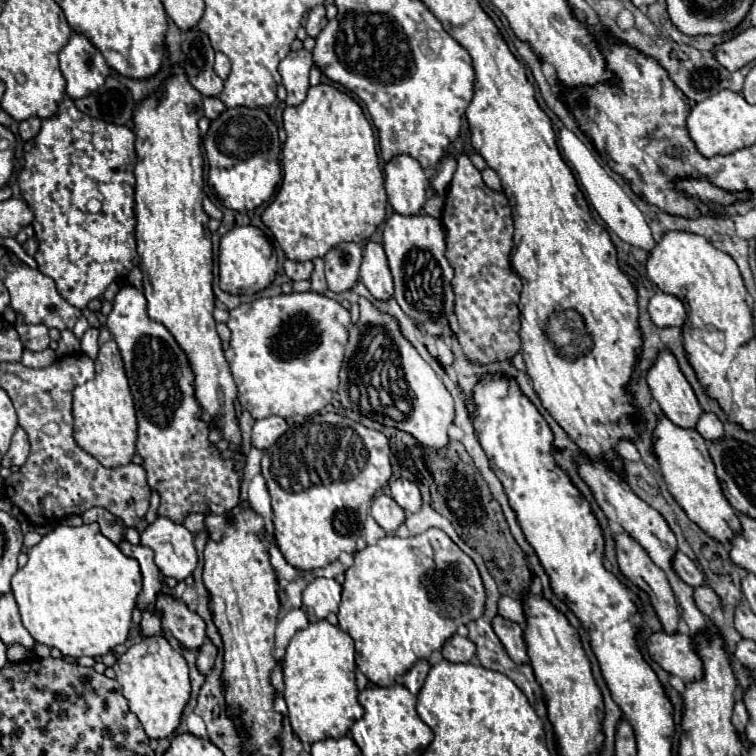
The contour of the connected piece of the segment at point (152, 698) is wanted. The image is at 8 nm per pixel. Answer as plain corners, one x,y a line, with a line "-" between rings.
165,636
139,638
123,656
117,658
115,678
123,688
123,696
129,700
131,712
141,720
149,738
167,738
179,726
181,712
189,700
189,668
179,650
175,650

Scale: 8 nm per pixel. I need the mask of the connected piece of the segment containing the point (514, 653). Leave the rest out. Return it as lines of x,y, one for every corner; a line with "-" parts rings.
495,616
491,622
495,634
499,636
499,640
503,642
507,654
511,656
511,660
515,660
515,664
523,664
529,662
527,656
527,648
523,644
523,628
511,620
505,620
503,616

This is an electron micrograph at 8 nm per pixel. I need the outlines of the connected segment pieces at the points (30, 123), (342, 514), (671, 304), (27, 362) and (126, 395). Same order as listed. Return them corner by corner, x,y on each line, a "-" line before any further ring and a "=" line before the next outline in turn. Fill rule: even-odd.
37,116
19,122
19,134
21,134
23,140
31,140
31,138
35,138
37,132
39,132
39,128
41,128
41,118
37,118
=
335,412
309,416
303,424
291,426
271,448
263,452
261,466
271,494
275,544
291,566
315,570
337,560
341,552
355,552
355,542
361,536
371,500
391,478
389,454
389,440
383,432
365,428
363,424
=
657,292
649,302
649,316
651,320
665,328
665,326
683,326
687,320
687,312
683,302
677,296
=
51,348
43,350
43,352
31,352
31,350
25,350
23,352
23,358
21,358
21,364
23,366
29,366
29,368
45,368
45,366
51,366
55,362
55,352
=
115,340
105,342
99,348
95,360
95,378
73,390
73,418
75,418
75,442
95,456
103,466
115,468
129,464
135,454
137,442
137,416
131,396
131,388
125,376
123,358

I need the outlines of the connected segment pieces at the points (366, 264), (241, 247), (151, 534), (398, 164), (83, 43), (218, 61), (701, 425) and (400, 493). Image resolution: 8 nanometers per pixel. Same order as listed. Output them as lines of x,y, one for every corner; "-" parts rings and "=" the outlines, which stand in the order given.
369,240
363,252
359,280
369,288
375,298
387,300
393,296
393,278
383,246
375,240
=
255,226
233,228
221,238
219,248
219,280
221,288
229,294
257,294
265,290
277,274
277,256
265,238
263,230
=
157,516
157,520
141,532
141,544
155,552
155,564
163,576
181,582
191,576
197,566
193,534
169,518
=
397,154
385,162
385,190
395,212
421,212
427,200
427,172
409,154
=
73,34
59,52
59,66
67,82
65,92
73,100
93,94
105,84
105,78
111,72
101,52
81,34
=
221,52
215,54
215,72
219,74
221,80
225,80
225,78
229,76
229,72
231,72
231,62
229,62
229,58
227,58
225,54
221,54
=
703,412
697,420
695,430
705,438
705,440
715,440
715,436
723,436
723,424
713,412
=
393,480
389,484
389,492
391,498
405,510
405,512
417,512
421,508
421,492
417,488
417,484
409,482
409,480

